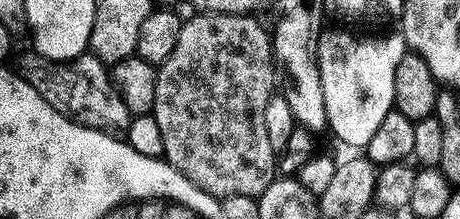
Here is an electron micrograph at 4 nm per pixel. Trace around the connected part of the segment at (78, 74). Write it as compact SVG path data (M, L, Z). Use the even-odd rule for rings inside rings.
M27 51L19 59L16 69L31 87L52 103L52 107L56 107L56 111L70 120L111 135L125 134L130 126L132 114L114 86L111 70L98 57L83 55L73 61L48 61L33 51Z

